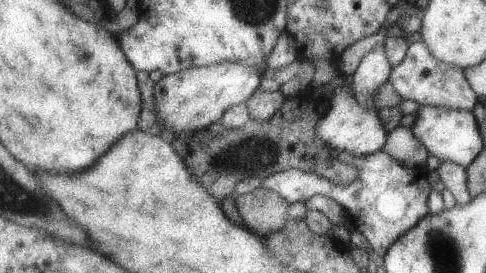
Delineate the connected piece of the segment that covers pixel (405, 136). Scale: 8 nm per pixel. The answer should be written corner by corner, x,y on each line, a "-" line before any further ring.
397,126
387,133
383,146
394,160
407,167
424,169
426,159
431,155
429,150
417,139
411,127

